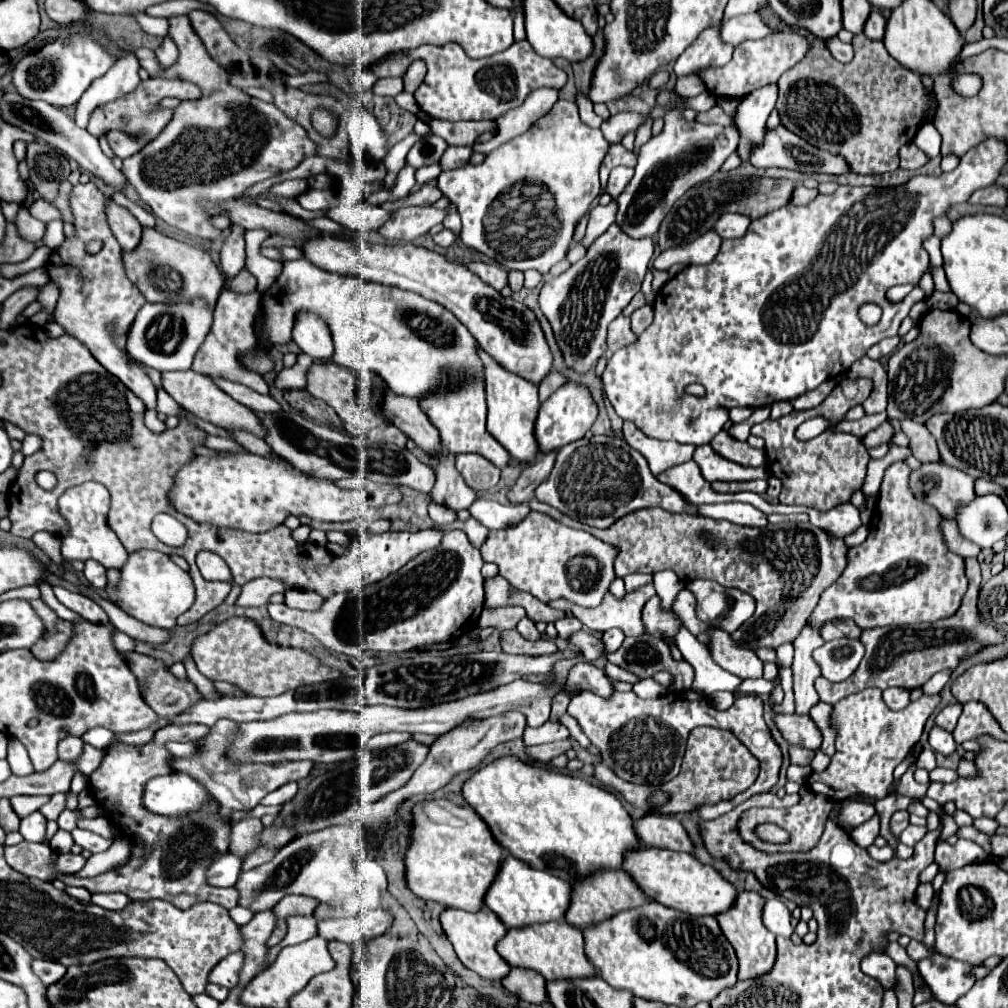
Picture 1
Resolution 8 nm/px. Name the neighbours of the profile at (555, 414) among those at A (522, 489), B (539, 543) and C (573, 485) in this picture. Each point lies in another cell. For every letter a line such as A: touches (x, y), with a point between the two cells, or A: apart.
A: touches (547, 452)
B: apart
C: touches (570, 442)

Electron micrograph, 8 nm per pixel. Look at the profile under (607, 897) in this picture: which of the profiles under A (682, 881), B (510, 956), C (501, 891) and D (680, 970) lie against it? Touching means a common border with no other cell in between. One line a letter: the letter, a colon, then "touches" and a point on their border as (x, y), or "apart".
A: touches (636, 884)
B: touches (572, 925)
C: touches (569, 902)
D: touches (615, 914)

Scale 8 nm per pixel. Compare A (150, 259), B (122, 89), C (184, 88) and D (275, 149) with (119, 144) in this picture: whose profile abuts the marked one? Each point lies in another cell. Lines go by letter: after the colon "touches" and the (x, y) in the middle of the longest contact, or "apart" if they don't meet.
A: apart
B: apart
C: touches (127, 133)
D: touches (135, 152)

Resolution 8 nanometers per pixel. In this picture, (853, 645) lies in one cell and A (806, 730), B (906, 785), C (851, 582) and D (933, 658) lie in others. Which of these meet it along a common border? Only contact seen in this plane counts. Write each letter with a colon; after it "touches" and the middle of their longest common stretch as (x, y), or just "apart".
A: apart
B: apart
C: touches (814, 659)
D: touches (853, 672)

